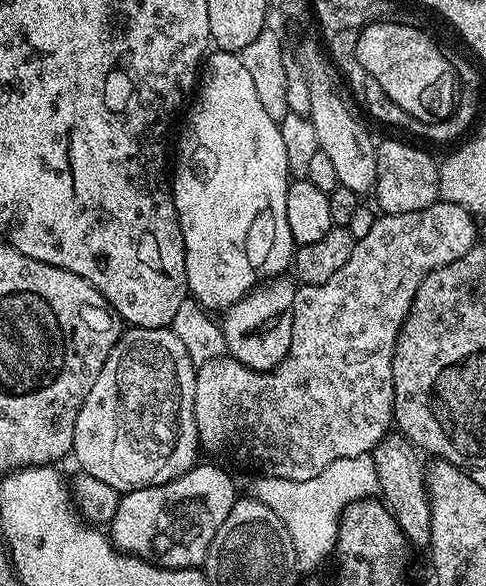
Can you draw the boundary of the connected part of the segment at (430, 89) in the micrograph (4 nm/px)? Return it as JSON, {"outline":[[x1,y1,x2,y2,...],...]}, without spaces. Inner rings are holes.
{"outline":[[396,21,371,22,360,31,356,55,362,68,366,68,369,79,377,82,402,112,410,112,410,116,423,122,449,118,458,105,458,82,456,86,451,60,426,31]]}

